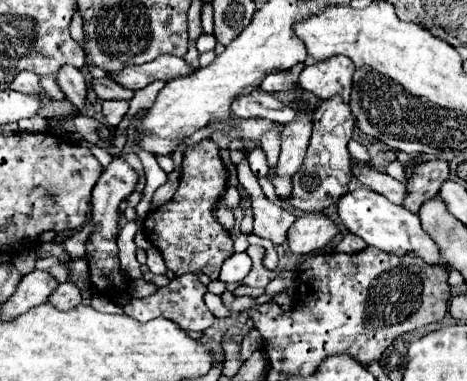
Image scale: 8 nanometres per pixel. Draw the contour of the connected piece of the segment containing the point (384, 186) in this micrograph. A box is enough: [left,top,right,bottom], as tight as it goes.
[352,160,406,204]

